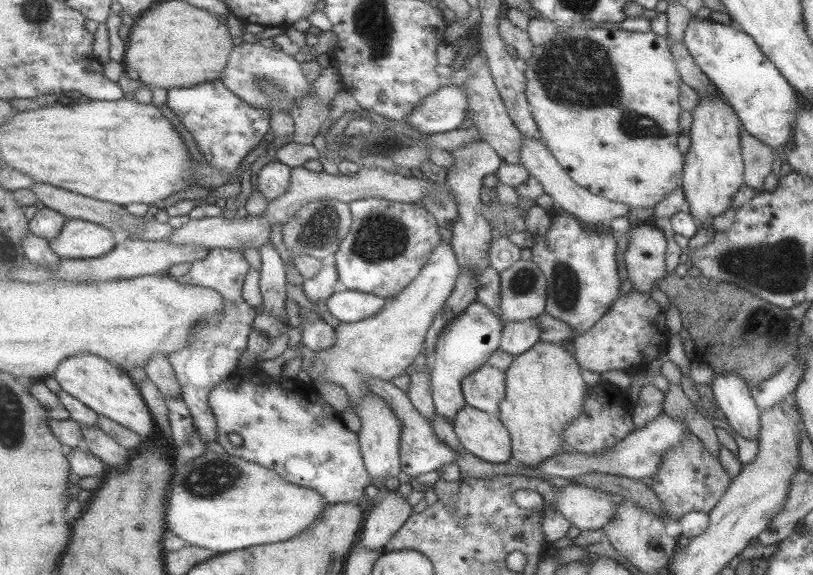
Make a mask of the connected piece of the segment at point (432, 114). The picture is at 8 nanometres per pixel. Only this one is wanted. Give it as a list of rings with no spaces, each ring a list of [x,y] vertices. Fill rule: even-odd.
[[[447,82],[420,107],[416,107],[408,121],[426,135],[452,132],[466,122],[468,109],[470,94],[465,86]]]

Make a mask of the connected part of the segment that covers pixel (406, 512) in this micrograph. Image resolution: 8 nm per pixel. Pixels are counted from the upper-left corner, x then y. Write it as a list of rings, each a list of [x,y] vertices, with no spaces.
[[[389,491],[386,498],[368,515],[362,542],[370,551],[384,551],[388,543],[404,529],[406,522],[414,515],[414,506],[398,491]]]

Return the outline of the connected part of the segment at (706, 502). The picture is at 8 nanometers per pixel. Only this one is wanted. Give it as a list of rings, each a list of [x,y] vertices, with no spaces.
[[[692,433],[663,454],[657,473],[651,477],[651,487],[663,504],[664,515],[661,519],[665,525],[678,522],[688,512],[713,508],[731,483],[731,476],[719,457],[713,455]]]

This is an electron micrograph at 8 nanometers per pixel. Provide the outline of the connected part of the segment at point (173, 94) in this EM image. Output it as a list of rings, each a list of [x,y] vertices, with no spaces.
[[[221,79],[170,89],[168,106],[188,126],[210,166],[232,175],[232,182],[241,182],[242,173],[238,171],[242,160],[258,148],[272,130],[272,113],[248,105]]]

